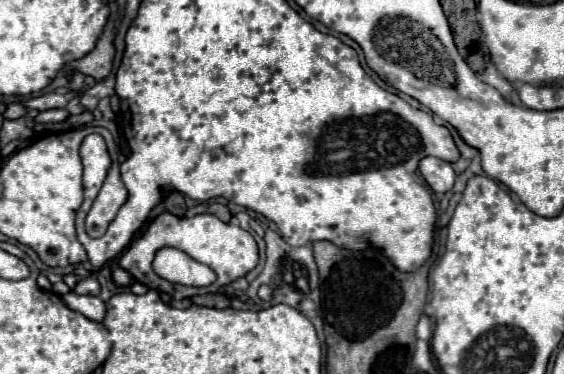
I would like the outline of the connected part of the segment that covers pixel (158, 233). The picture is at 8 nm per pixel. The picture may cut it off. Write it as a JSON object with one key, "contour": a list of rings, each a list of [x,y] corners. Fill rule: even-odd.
{"contour":[[[161,213],[157,215],[151,225],[147,227],[147,231],[129,245],[129,249],[119,257],[119,265],[131,273],[131,277],[139,283],[143,283],[149,289],[157,289],[163,293],[171,293],[171,297],[175,299],[185,299],[185,297],[193,297],[199,293],[215,293],[219,287],[229,285],[231,281],[245,277],[251,269],[255,269],[255,265],[259,263],[259,251],[257,251],[257,243],[255,239],[241,229],[239,225],[233,223],[223,223],[221,219],[217,219],[215,215],[195,215],[195,217],[175,217],[171,213]],[[163,247],[175,247],[181,249],[183,253],[187,253],[191,259],[209,265],[217,279],[213,285],[207,287],[187,287],[187,285],[179,285],[179,283],[171,283],[171,287],[167,287],[167,281],[161,279],[153,269],[151,263],[155,259],[155,253]]]}

